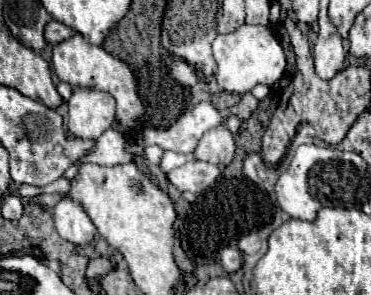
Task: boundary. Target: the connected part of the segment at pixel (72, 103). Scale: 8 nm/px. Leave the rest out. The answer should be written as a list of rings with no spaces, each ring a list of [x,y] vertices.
[[[74,89],[68,101],[68,133],[76,139],[98,139],[114,121],[114,99],[104,91]]]

